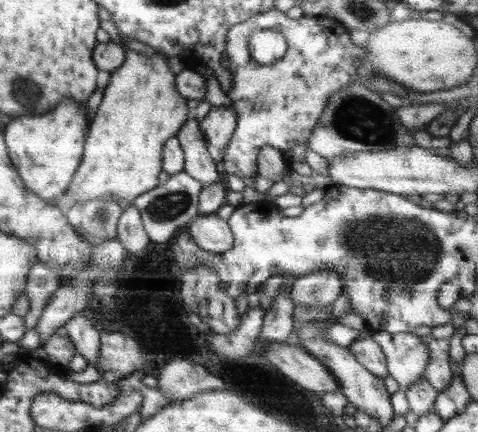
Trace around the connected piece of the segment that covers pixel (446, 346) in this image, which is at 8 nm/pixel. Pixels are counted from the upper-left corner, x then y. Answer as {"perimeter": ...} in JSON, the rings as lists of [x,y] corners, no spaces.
{"perimeter":[[[429,338],[426,341],[429,347],[429,364],[425,366],[423,378],[429,381],[429,384],[437,390],[443,392],[449,388],[453,371],[449,366],[450,340],[447,338],[434,339]]]}

